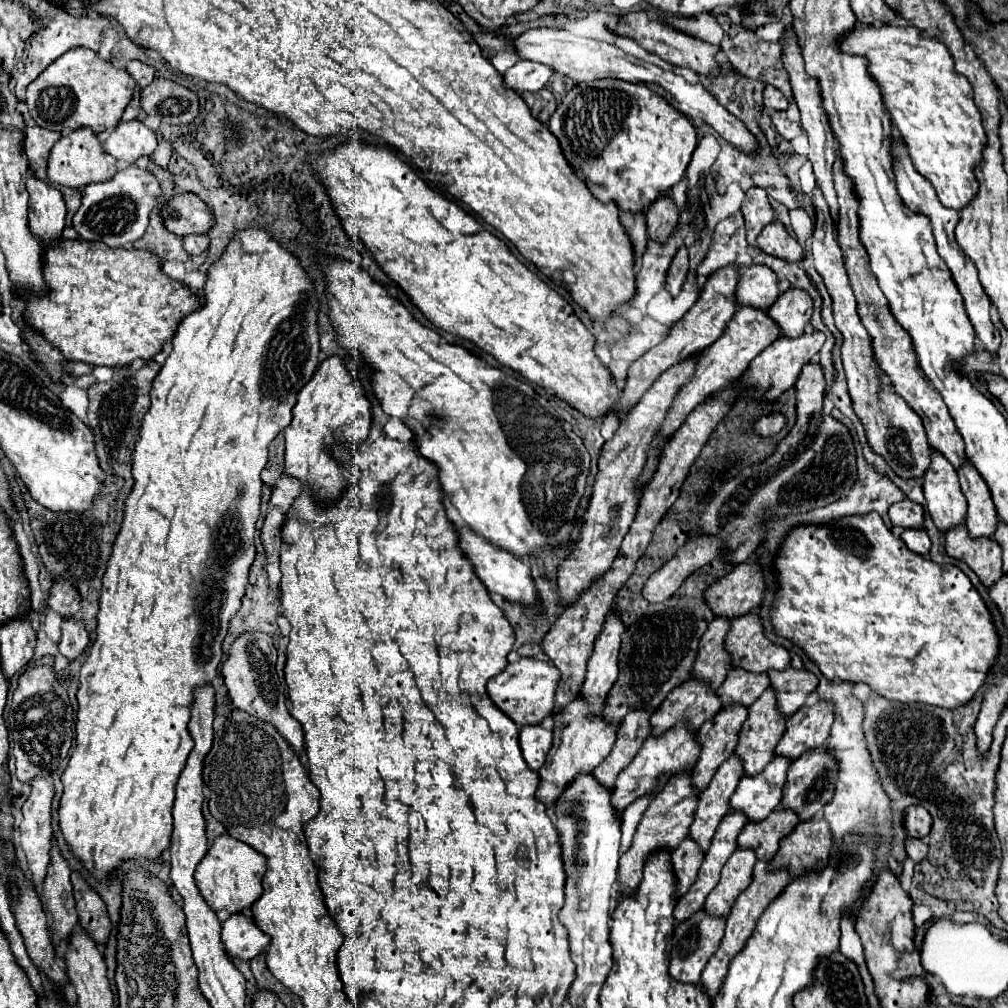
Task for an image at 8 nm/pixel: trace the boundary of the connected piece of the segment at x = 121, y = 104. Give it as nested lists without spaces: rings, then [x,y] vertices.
[[[73,48],[27,86],[25,104],[31,118],[41,128],[61,134],[69,134],[77,128],[91,128],[99,136],[119,124],[133,88],[135,82],[125,70],[117,70],[111,62],[103,62],[93,50]]]

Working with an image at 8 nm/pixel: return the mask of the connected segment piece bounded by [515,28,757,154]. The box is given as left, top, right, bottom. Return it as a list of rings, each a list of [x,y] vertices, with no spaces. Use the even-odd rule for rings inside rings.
[[[559,28],[527,30],[525,34],[521,34],[515,40],[515,48],[517,48],[517,54],[521,58],[551,66],[557,74],[563,74],[577,84],[579,82],[593,82],[593,80],[601,80],[601,78],[617,78],[617,80],[625,80],[625,82],[633,82],[633,84],[643,84],[649,90],[657,92],[661,98],[667,98],[667,102],[671,102],[671,106],[681,110],[685,116],[699,118],[705,124],[709,124],[721,138],[725,138],[729,144],[737,146],[741,152],[757,154],[757,142],[749,134],[749,130],[743,126],[743,122],[739,122],[733,114],[729,114],[707,92],[707,88],[703,84],[689,84],[681,74],[677,74],[673,70],[663,70],[655,64],[647,64],[639,58],[633,58],[613,44],[593,40],[593,38],[575,36],[575,34],[571,34],[567,30],[559,30]]]

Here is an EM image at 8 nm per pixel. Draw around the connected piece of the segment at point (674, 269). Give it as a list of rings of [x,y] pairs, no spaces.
[[[681,246],[669,266],[669,272],[667,272],[667,280],[665,280],[665,288],[667,292],[675,298],[679,292],[681,292],[681,286],[683,286],[683,280],[685,280],[685,274],[687,274],[687,266],[689,264],[689,258],[687,258],[687,248]]]

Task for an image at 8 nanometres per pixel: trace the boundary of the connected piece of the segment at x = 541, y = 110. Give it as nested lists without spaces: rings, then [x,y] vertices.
[[[543,88],[543,90],[537,90],[537,92],[531,92],[531,94],[523,94],[523,100],[525,104],[529,106],[533,118],[537,118],[539,122],[547,124],[547,120],[551,118],[551,114],[555,112],[557,108],[557,102],[555,102],[555,96],[551,90]]]

